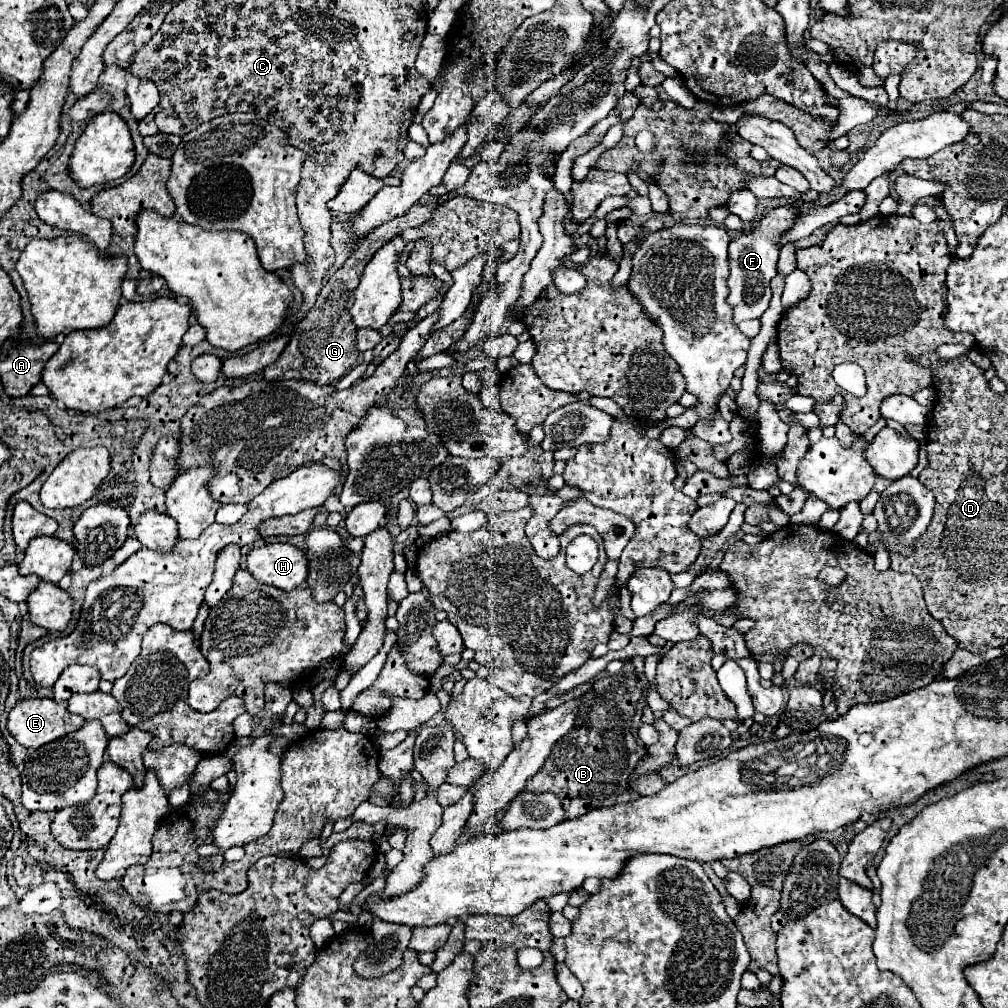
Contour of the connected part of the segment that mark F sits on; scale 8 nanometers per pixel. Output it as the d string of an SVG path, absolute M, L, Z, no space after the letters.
M798 205L774 207L758 219L752 233L740 235L730 241L730 277L728 277L730 295L728 295L728 303L734 307L734 321L736 323L740 323L744 319L760 317L768 309L768 303L772 297L770 281L776 275L780 239L794 225L798 213L800 213Z

